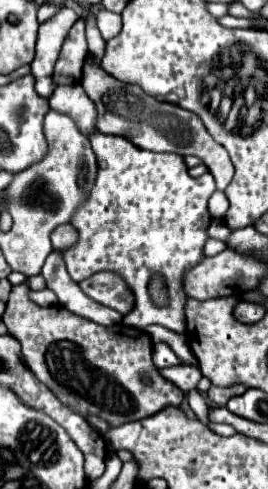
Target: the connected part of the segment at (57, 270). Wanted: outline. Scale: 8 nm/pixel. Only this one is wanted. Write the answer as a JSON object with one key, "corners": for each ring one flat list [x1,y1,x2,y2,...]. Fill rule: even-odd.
{"corners":[[54,251,54,253,48,255,48,259,42,267,42,277,46,281,46,287,56,293,58,303,62,307,66,307,68,311,72,311,80,317,92,319,94,323,100,323,100,325,106,325,106,327,122,321,122,315,118,311,104,307,104,305,96,303,94,299,90,299,82,293,78,283,72,281,72,277,68,275,60,253]]}

